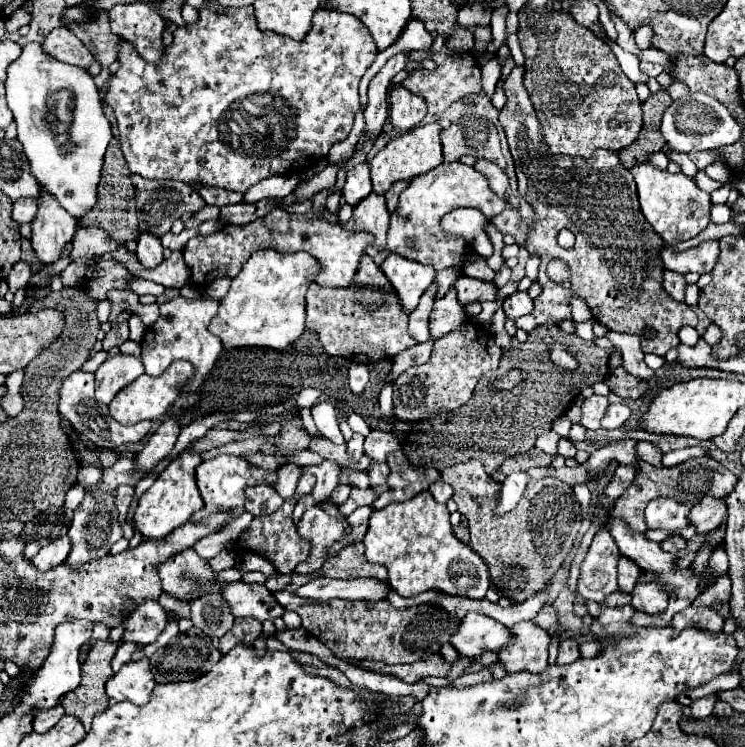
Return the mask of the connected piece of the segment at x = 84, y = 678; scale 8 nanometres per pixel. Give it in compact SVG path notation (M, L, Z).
M101 640L95 642L81 664L81 684L63 694L59 698L59 704L65 708L65 714L73 714L81 718L85 730L91 730L91 720L97 712L103 712L109 704L109 698L105 694L105 682L107 678L113 676L111 670L111 658L115 656L117 648L121 646L119 642Z

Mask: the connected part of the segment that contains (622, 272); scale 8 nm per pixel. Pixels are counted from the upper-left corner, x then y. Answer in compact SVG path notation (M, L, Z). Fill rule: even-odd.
M515 66L515 68L511 70L511 74L507 76L507 80L505 80L505 84L503 84L503 90L505 90L505 96L507 96L507 104L505 104L505 108L499 112L499 122L501 122L501 126L503 126L503 130L505 130L505 136L507 136L507 142L509 142L509 150L511 150L511 156L513 156L513 160L515 160L515 172L517 172L517 180L519 180L519 194L521 194L521 196L533 206L533 210L535 210L535 218L537 218L537 220L529 226L529 234L527 234L527 240L525 240L525 248L527 248L531 254L535 252L535 254L541 256L539 278L537 278L537 280L539 280L539 284L543 286L543 292L541 292L541 296L535 300L535 310L533 310L529 316L521 316L521 318L515 320L517 328L523 328L523 330L529 332L529 330L533 330L533 328L537 328L537 326L541 326L541 324L547 324L547 322L571 320L569 294L577 294L577 296L585 298L585 302L589 304L589 308L591 308L591 312L593 312L593 318L595 318L599 324L607 326L609 330L625 332L625 334L641 334L645 328L655 328L655 330L659 332L659 336L657 336L655 340L645 340L645 338L643 338L643 340L641 340L641 350L643 350L643 352L653 352L653 354L657 354L657 356L665 356L667 350L671 350L673 346L679 344L677 332L679 332L683 326L693 326L693 328L697 326L697 314L695 314L685 302L673 302L673 298L669 298L669 294L665 294L665 290L663 290L663 286L661 286L661 282L663 282L663 264L661 264L661 258L659 258L659 250L663 248L663 240L653 232L653 228L649 226L649 222L645 222L645 216L643 216L641 210L639 210L637 190L635 190L635 182L633 182L631 172L621 164L619 156L617 156L615 152L609 152L609 150L595 150L589 160L585 160L585 158L571 158L571 156L551 156L549 150L547 150L547 146L545 146L545 142L543 142L541 128L539 128L539 124L537 124L537 116L535 116L533 104L531 104L529 94L527 94L527 90L525 90L525 86L523 86L523 74L525 74L525 72L523 72L523 66ZM561 228L569 228L569 230L577 236L577 242L575 242L575 246L573 246L571 250L565 250L565 248L561 248L561 246L557 244L557 234L559 234ZM551 260L563 260L563 262L569 266L569 270L571 270L571 288L569 288L569 290L565 290L561 284L553 282L553 280L547 276L547 264L549 264Z

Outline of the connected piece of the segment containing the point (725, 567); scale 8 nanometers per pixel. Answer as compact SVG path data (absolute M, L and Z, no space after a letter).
M609 518L607 530L609 530L611 536L615 538L615 542L617 542L621 554L627 556L627 558L631 558L641 570L651 572L651 574L655 576L655 582L669 594L669 608L667 608L663 614L649 616L649 614L637 612L637 614L631 618L631 624L637 626L637 628L639 628L639 626L665 626L677 612L685 610L685 606L689 606L689 602L693 602L697 596L701 596L701 594L711 586L713 578L717 580L717 578L721 578L723 574L729 574L729 564L727 564L727 558L725 558L725 550L723 550L723 548L717 548L717 550L711 554L709 562L707 562L705 568L703 568L703 574L697 576L697 572L695 572L693 566L689 566L689 568L679 568L679 560L677 560L673 554L661 550L659 544L649 542L643 534L631 532L631 530L625 526L625 522L621 522L621 520L611 520L611 518Z

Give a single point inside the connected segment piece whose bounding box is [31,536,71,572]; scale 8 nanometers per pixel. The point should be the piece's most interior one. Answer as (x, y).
(55, 552)

